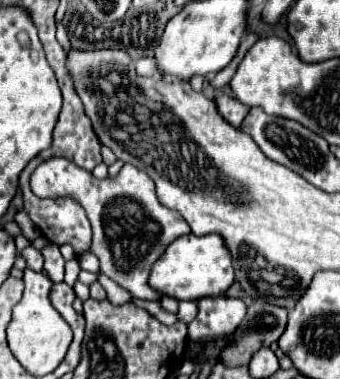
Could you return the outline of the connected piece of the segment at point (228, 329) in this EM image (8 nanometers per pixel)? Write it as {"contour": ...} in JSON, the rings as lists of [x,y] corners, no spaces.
{"contour":[[[201,297],[197,301],[199,313],[189,323],[189,339],[201,339],[207,335],[227,335],[239,327],[241,319],[245,317],[247,305],[235,297]]]}

